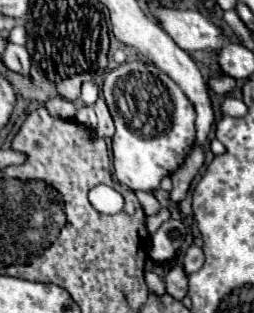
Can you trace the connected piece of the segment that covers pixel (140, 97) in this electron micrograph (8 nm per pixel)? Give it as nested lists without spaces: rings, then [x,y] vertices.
[[[140,59],[110,71],[102,83],[102,97],[116,125],[112,137],[116,179],[134,191],[156,191],[160,181],[172,175],[194,147],[194,105],[164,71]]]

